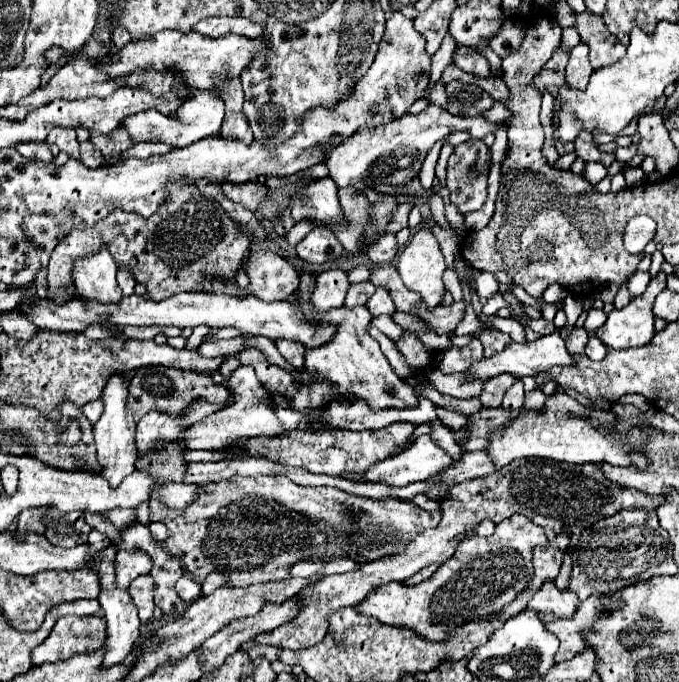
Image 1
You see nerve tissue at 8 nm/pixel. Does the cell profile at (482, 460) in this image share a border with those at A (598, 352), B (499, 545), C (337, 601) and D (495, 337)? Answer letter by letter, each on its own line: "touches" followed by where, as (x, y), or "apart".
A: apart
B: apart
C: touches (472, 479)
D: apart

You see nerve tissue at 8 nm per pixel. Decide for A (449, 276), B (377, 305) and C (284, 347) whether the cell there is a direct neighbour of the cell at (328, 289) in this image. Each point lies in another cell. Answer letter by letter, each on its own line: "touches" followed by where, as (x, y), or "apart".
A: apart
B: apart
C: apart

